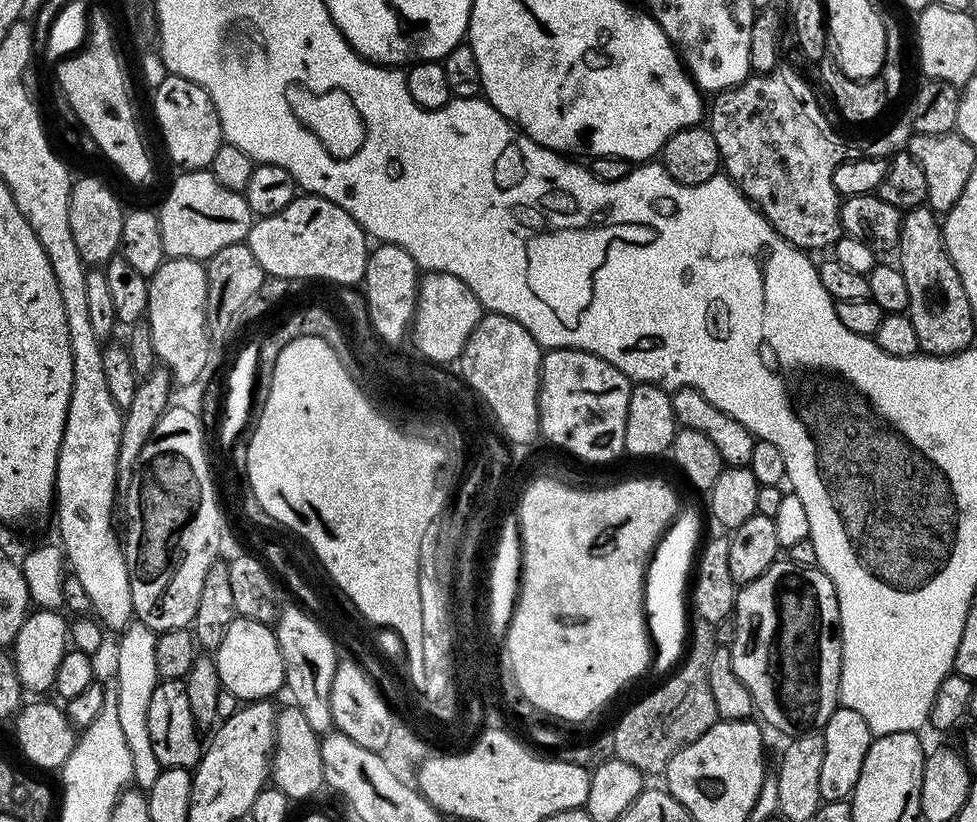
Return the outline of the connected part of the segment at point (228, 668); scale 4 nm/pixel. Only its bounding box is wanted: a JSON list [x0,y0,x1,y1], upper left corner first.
[214,619,284,701]

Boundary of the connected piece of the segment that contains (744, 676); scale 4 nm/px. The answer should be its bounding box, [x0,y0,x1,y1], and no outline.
[730,559,842,738]

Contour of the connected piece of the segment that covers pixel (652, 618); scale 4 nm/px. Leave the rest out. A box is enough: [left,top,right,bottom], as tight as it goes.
[644,507,700,669]

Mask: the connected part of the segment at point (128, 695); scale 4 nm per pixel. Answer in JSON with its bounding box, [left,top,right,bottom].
[116,622,160,790]

